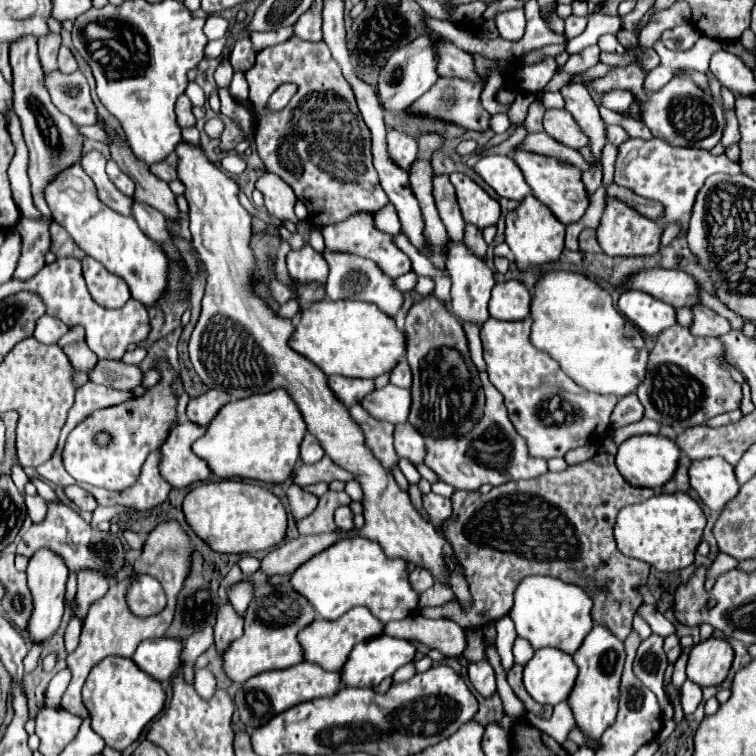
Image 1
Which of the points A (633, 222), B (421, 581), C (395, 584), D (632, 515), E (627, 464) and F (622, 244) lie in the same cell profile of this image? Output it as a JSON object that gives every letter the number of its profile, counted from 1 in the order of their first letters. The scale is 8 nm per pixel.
{"A":1,"B":2,"C":3,"D":4,"E":5,"F":1}

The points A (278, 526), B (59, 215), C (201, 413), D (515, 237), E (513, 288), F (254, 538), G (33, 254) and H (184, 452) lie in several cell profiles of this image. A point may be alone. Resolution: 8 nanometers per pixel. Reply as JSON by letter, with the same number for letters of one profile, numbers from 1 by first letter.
{"A":1,"B":2,"C":3,"D":4,"E":5,"F":1,"G":6,"H":7}

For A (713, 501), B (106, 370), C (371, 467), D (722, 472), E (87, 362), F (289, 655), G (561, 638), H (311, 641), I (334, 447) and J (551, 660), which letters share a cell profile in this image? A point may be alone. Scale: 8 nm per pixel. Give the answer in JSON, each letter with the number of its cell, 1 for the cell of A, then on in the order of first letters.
{"A":1,"B":2,"C":3,"D":1,"E":4,"F":5,"G":6,"H":7,"I":3,"J":8}

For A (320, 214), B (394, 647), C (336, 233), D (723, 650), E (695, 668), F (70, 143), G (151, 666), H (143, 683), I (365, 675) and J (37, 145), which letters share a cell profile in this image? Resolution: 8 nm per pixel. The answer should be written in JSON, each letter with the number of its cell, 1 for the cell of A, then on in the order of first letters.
{"A":1,"B":2,"C":3,"D":4,"E":4,"F":5,"G":6,"H":7,"I":2,"J":5}

